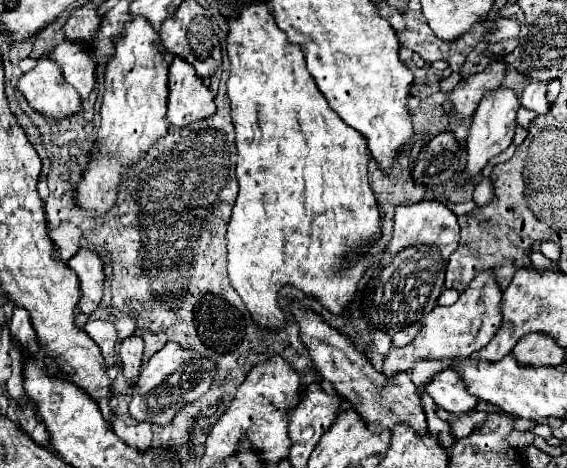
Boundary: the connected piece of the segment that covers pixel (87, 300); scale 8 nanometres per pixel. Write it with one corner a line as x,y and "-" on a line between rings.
79,249
77,255
67,261
67,265
79,277
79,287
81,287
79,311
85,315
91,315
91,311
99,305
103,295
103,281
105,281
103,261
95,251

